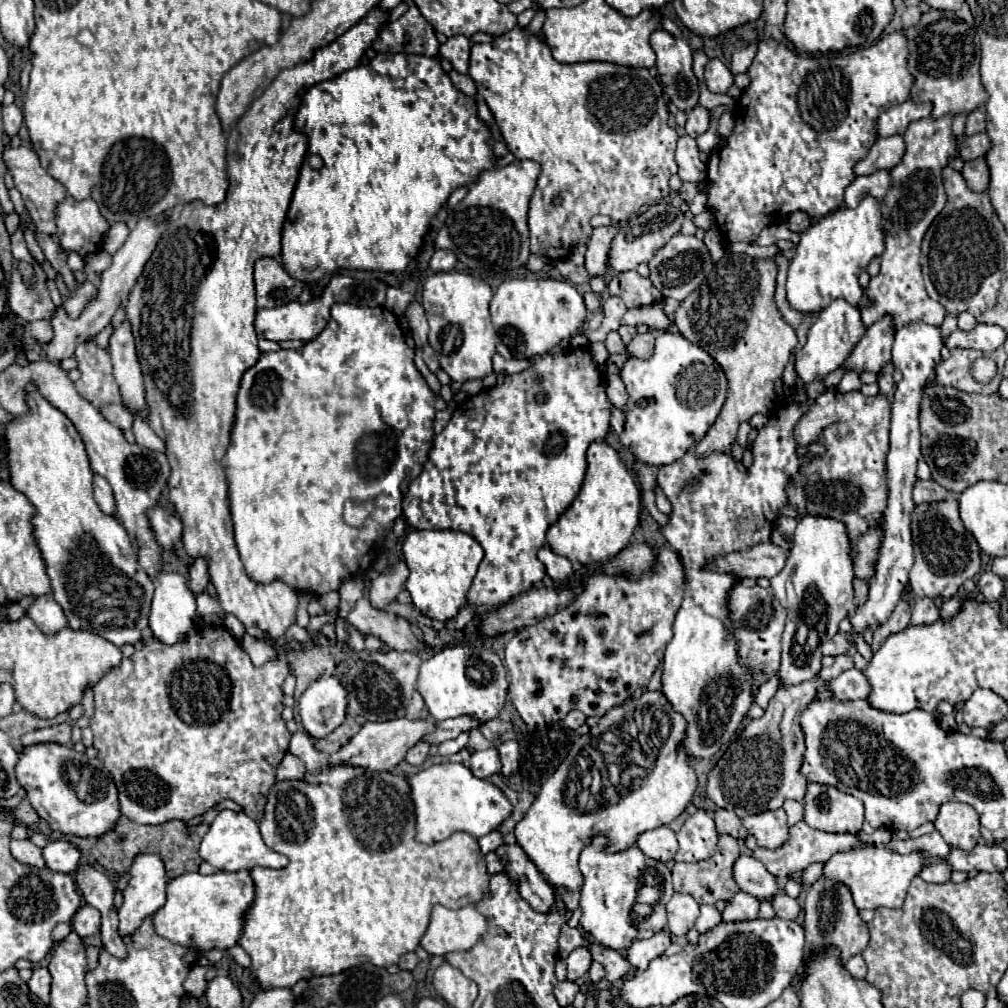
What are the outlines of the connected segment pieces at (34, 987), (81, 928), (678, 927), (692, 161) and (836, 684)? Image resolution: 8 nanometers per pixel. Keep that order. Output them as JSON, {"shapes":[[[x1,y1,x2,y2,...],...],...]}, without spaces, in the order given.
{"shapes":[[[36,967,34,973,32,973,32,979,28,981,28,987,30,987,30,991,32,991,34,995,38,995,44,1003,48,1003,50,981,52,981,52,977,50,977,48,969,44,969,44,967]],[[84,905,76,911,74,919,72,919,72,929,80,935,80,937,88,937,94,931,100,929,100,911,92,909,90,905]],[[674,893,670,903,666,905,666,911,668,911,668,929,674,935,686,935,686,931,694,927,694,921,700,915,698,903,688,893]],[[682,135,678,139,676,163,678,163,678,177,682,181,702,183,706,179,706,165,698,159,696,141,690,135]],[[850,669,840,673,840,677,830,681,830,689,834,691,836,699,866,699,870,695,870,685,868,679,864,677,862,671]]]}

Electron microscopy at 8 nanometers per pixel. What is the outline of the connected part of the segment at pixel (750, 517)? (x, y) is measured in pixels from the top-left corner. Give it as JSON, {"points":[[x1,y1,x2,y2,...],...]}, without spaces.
{"points":[[816,379,802,387,806,391,804,401,790,401,776,409,774,415,770,415,770,421,758,429,758,437,752,445,754,461,750,469,740,471,736,463,732,461,732,455,728,453,710,453,710,455,696,455,688,451,682,459,658,467,658,485,668,497,672,505,672,513,668,515,668,525,662,525,660,531,666,537,666,541,680,553,682,565,684,565,684,601,682,607,676,613,674,621,674,639,668,643,664,653,664,671,662,671,662,693,672,703,674,711,682,713,688,721,688,731,682,747,692,757,708,759,712,757,722,745,726,745,738,731,738,725,746,717,750,705,754,703,752,693,752,669,744,669,740,665,740,659,736,657,736,639,732,639,732,613,728,613,728,593,734,585,738,585,742,579,734,571,714,571,706,565,716,561,718,557,726,557,736,551,746,551,752,545,758,545,762,541,770,541,770,535,774,531,776,521,780,519,780,511,784,505,788,505,788,493,786,487,792,481,792,477,814,457,824,455,824,445,814,441,808,445,804,453,798,451,798,443,794,437,794,427,798,425,800,417,814,405,816,397,820,397,826,391,836,391,836,387,826,387,822,379]]}

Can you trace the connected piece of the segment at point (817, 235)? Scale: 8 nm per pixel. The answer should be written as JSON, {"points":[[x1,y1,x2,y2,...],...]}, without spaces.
{"points":[[864,197,856,209,840,207,834,213,824,215,816,225,802,233,796,247,796,255,788,267,788,301,796,311,818,313,830,299,846,299,858,305,862,297,862,287,858,275,868,267,874,257,884,253,884,227,880,225,880,201,874,197]]}

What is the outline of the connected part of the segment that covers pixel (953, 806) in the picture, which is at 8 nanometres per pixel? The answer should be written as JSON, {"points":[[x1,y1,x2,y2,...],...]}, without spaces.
{"points":[[948,801,940,807,934,821,936,829,942,833,946,843,970,851,980,841,980,821,976,809,966,803]]}

